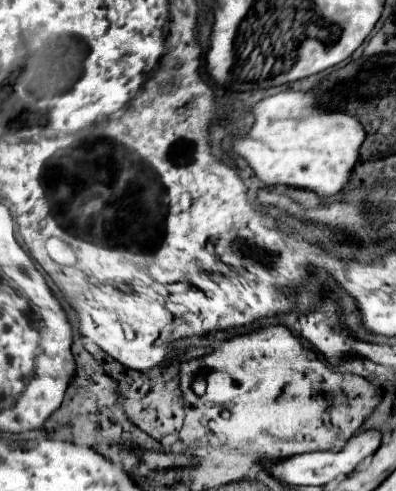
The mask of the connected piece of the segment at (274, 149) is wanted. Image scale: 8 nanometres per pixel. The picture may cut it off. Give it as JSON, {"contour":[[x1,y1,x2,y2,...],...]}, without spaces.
{"contour":[[303,91,277,93,273,97,259,101,257,105,253,105,249,109,249,113,253,115,255,123,247,135,235,137,235,141,231,143,231,149,235,155,239,155,241,159,247,161,247,165,253,169,255,177,261,183,265,183,267,187,287,185,287,187,311,191,319,199,331,199,331,197,341,195,345,191,345,187,351,181,353,169,357,165,359,147,365,139,365,131,355,117,341,113,341,111,325,113,325,111,317,109,315,97,311,91,307,91,307,93,303,93]]}

